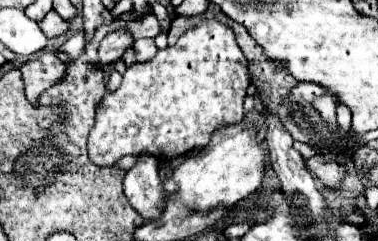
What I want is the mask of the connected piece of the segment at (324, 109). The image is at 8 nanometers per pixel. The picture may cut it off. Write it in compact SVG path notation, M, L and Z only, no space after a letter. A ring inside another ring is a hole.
M329 95L317 99L313 103L313 107L319 111L319 115L323 117L323 123L327 123L329 129L337 129L337 117L335 117L335 101L331 101Z

